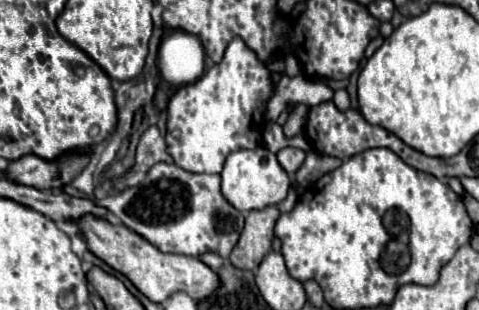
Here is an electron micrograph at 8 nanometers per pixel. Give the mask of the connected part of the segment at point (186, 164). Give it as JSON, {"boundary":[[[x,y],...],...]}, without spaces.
{"boundary":[[[233,37],[227,45],[221,63],[209,67],[201,79],[191,85],[181,87],[169,101],[167,107],[167,133],[175,141],[167,141],[167,151],[179,167],[191,173],[221,173],[229,153],[239,149],[257,149],[261,145],[261,135],[267,127],[267,103],[275,93],[273,73],[263,65],[253,49],[245,45],[241,37]]]}

